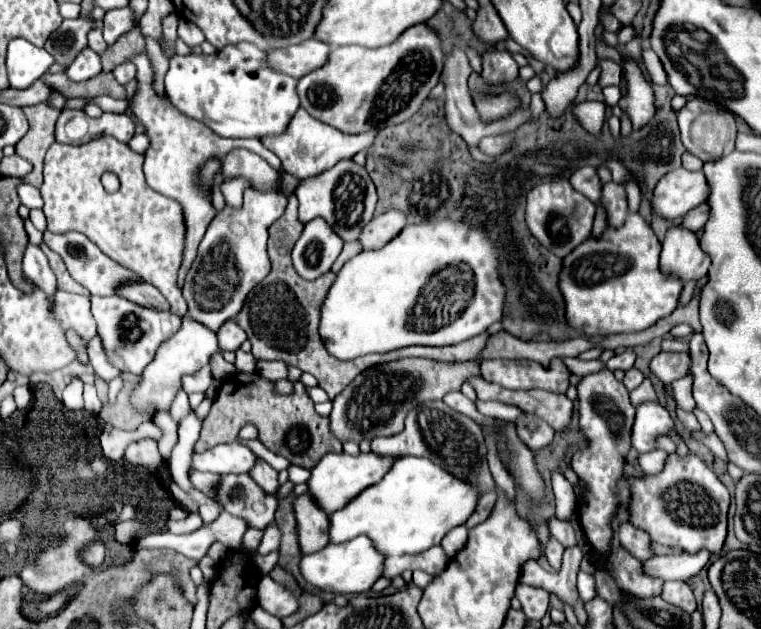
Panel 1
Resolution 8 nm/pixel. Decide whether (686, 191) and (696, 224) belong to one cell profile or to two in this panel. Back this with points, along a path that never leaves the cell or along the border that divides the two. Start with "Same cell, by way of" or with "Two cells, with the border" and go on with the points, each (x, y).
Two cells, with the border (678, 223), (679, 221), (681, 221), (681, 217), (685, 216), (685, 213), (688, 213), (692, 208), (695, 208), (696, 206), (705, 203)

